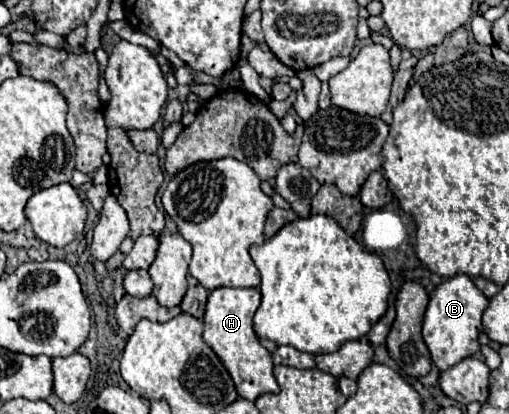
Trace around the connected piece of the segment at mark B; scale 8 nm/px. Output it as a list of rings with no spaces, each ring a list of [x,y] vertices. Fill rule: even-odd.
[[[456,274],[442,284],[436,286],[436,290],[430,294],[430,304],[424,316],[424,342],[432,354],[432,362],[438,366],[438,370],[446,370],[454,366],[458,360],[472,356],[480,350],[478,334],[482,330],[482,312],[488,306],[488,298],[474,286],[472,278],[466,274]]]

